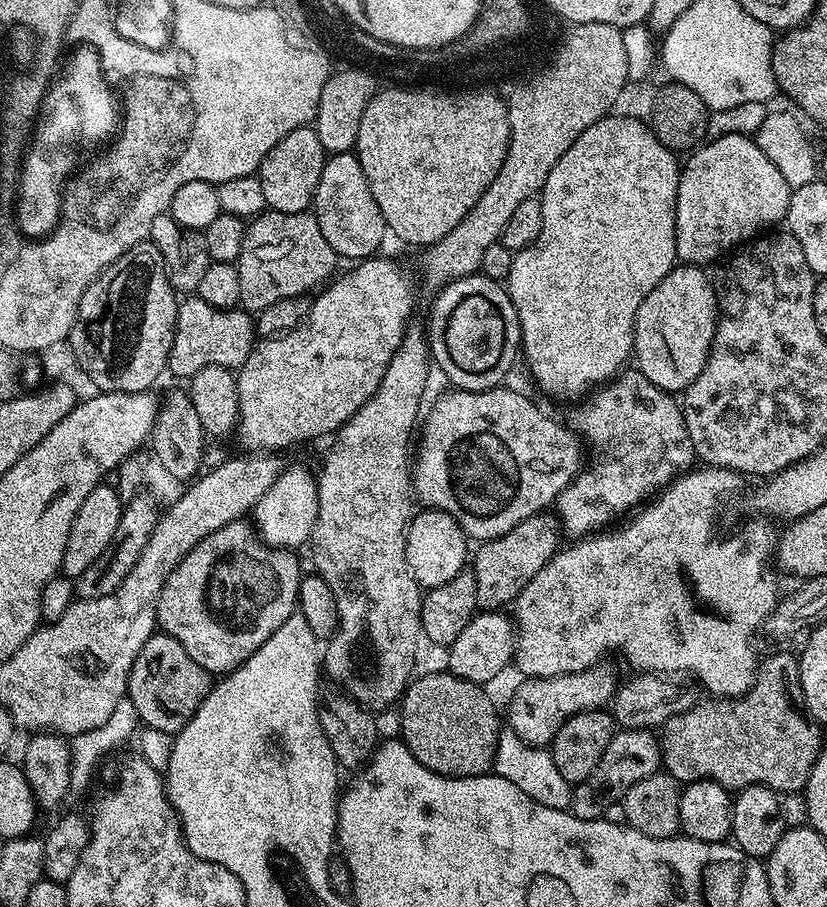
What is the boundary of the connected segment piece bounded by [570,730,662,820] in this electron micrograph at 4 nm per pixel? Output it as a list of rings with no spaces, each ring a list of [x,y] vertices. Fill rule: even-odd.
[[[620,730],[612,737],[610,746],[606,746],[606,754],[602,754],[602,762],[594,766],[594,774],[586,778],[572,790],[570,811],[572,815],[583,820],[598,820],[611,803],[623,801],[626,790],[634,786],[634,782],[642,782],[642,778],[650,778],[661,771],[660,742],[648,730]]]

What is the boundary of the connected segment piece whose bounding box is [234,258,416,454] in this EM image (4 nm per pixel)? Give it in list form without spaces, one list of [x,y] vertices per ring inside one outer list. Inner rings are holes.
[[[369,258],[359,261],[348,272],[348,276],[333,279],[319,293],[320,297],[312,300],[312,308],[308,312],[308,317],[303,320],[294,330],[290,330],[285,336],[275,336],[272,340],[261,339],[255,345],[246,358],[246,362],[236,372],[236,385],[238,386],[238,410],[240,411],[240,423],[236,426],[235,439],[240,439],[240,444],[245,453],[248,454],[280,454],[283,448],[290,448],[294,444],[304,444],[307,440],[316,440],[319,436],[331,437],[340,431],[340,427],[357,412],[370,397],[376,393],[378,386],[382,382],[382,374],[386,374],[386,368],[394,358],[402,338],[409,331],[408,319],[412,316],[412,311],[416,308],[416,284],[412,281],[412,276],[400,264],[395,264],[392,260],[380,260],[381,258]]]

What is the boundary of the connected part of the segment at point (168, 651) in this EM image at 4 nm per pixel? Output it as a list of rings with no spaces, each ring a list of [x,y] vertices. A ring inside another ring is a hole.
[[[157,631],[144,643],[138,658],[134,658],[134,666],[130,670],[128,679],[127,698],[134,704],[139,723],[145,729],[175,734],[188,725],[190,718],[198,710],[198,706],[207,698],[213,683],[213,673],[198,666],[198,662],[194,662],[194,658],[190,658],[190,654],[186,654],[186,650],[182,650],[182,642],[178,642],[172,636],[167,636],[162,631]]]

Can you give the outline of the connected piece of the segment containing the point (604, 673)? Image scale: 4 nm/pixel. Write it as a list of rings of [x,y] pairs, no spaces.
[[[604,667],[588,668],[585,672],[575,672],[570,676],[552,676],[546,680],[525,679],[524,685],[513,694],[508,704],[507,727],[527,744],[551,745],[558,730],[571,716],[603,709],[615,696],[618,680],[612,677],[610,669]]]

